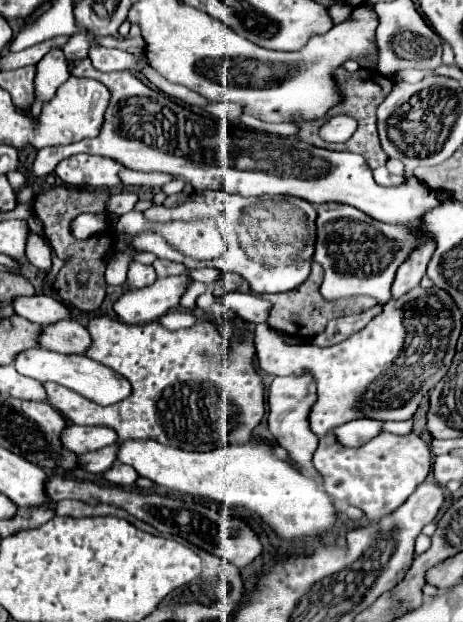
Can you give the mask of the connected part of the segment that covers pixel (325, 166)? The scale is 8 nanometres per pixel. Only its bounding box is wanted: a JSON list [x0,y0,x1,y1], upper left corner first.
[16,58,440,232]

